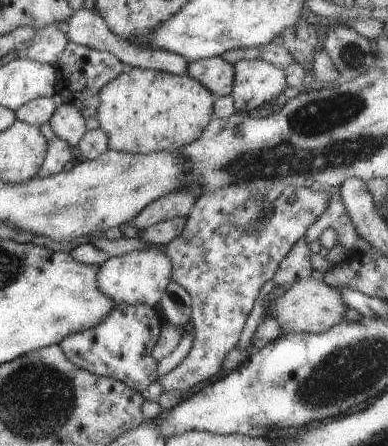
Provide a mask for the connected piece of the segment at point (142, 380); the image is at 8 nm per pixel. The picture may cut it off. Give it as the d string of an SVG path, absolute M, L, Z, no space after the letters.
M117 304L99 325L67 335L57 345L73 365L97 377L121 381L129 389L141 392L157 379L156 362L151 358L151 350L157 341L161 321L160 314L153 306Z

